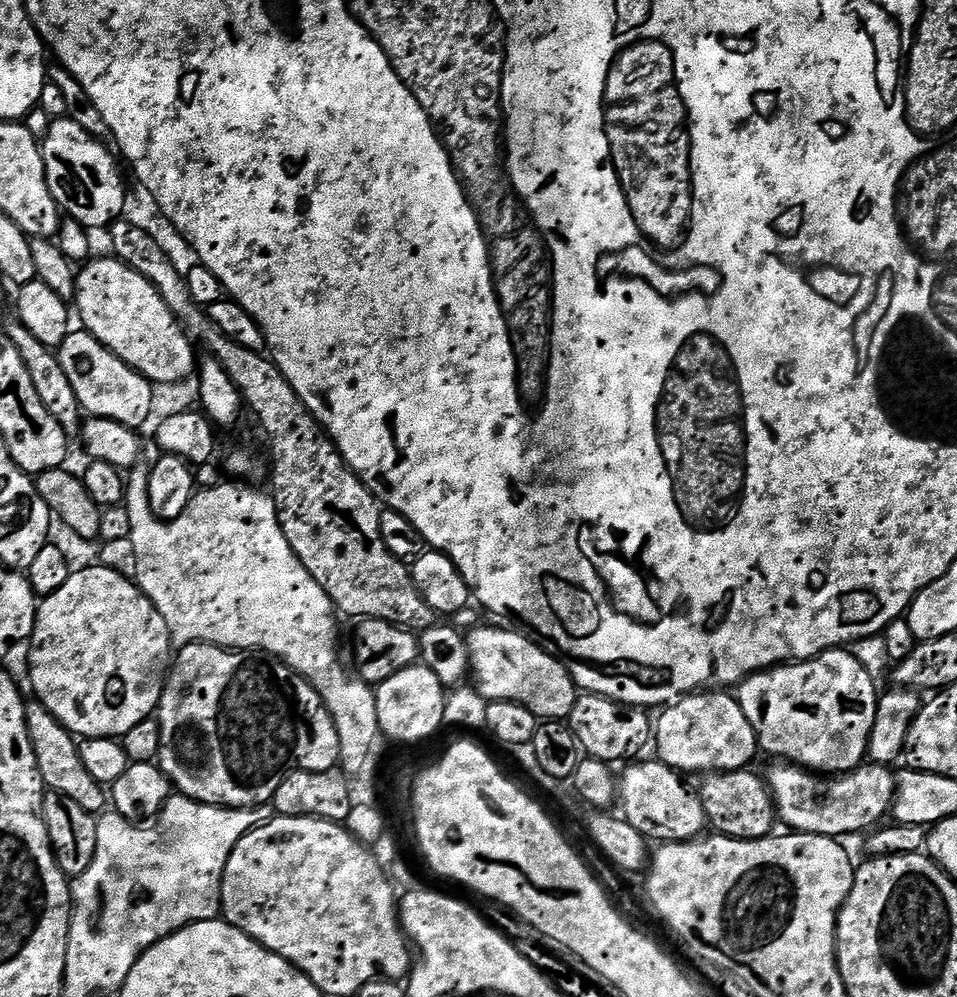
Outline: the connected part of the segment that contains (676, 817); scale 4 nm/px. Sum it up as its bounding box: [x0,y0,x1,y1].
[618,758,708,843]

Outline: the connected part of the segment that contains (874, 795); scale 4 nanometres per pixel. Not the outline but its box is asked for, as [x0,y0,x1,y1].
[766,762,896,838]

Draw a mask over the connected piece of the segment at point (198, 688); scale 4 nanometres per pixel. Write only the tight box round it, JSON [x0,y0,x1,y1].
[158,644,340,808]

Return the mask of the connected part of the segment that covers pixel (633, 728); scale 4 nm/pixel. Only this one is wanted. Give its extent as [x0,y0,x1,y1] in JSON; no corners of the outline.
[566,694,654,762]

